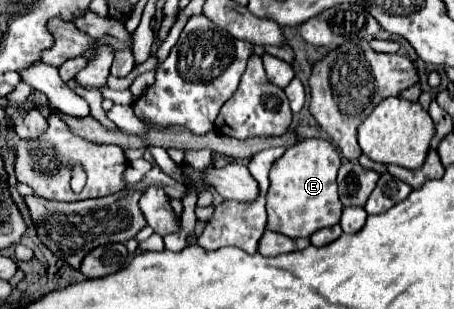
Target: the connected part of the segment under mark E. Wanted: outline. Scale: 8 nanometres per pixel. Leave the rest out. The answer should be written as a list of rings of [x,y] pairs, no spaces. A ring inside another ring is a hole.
[[[303,139],[289,147],[271,167],[271,185],[267,191],[267,229],[299,239],[311,237],[311,233],[319,229],[337,225],[343,211],[335,181],[339,167],[341,157],[325,139]]]

